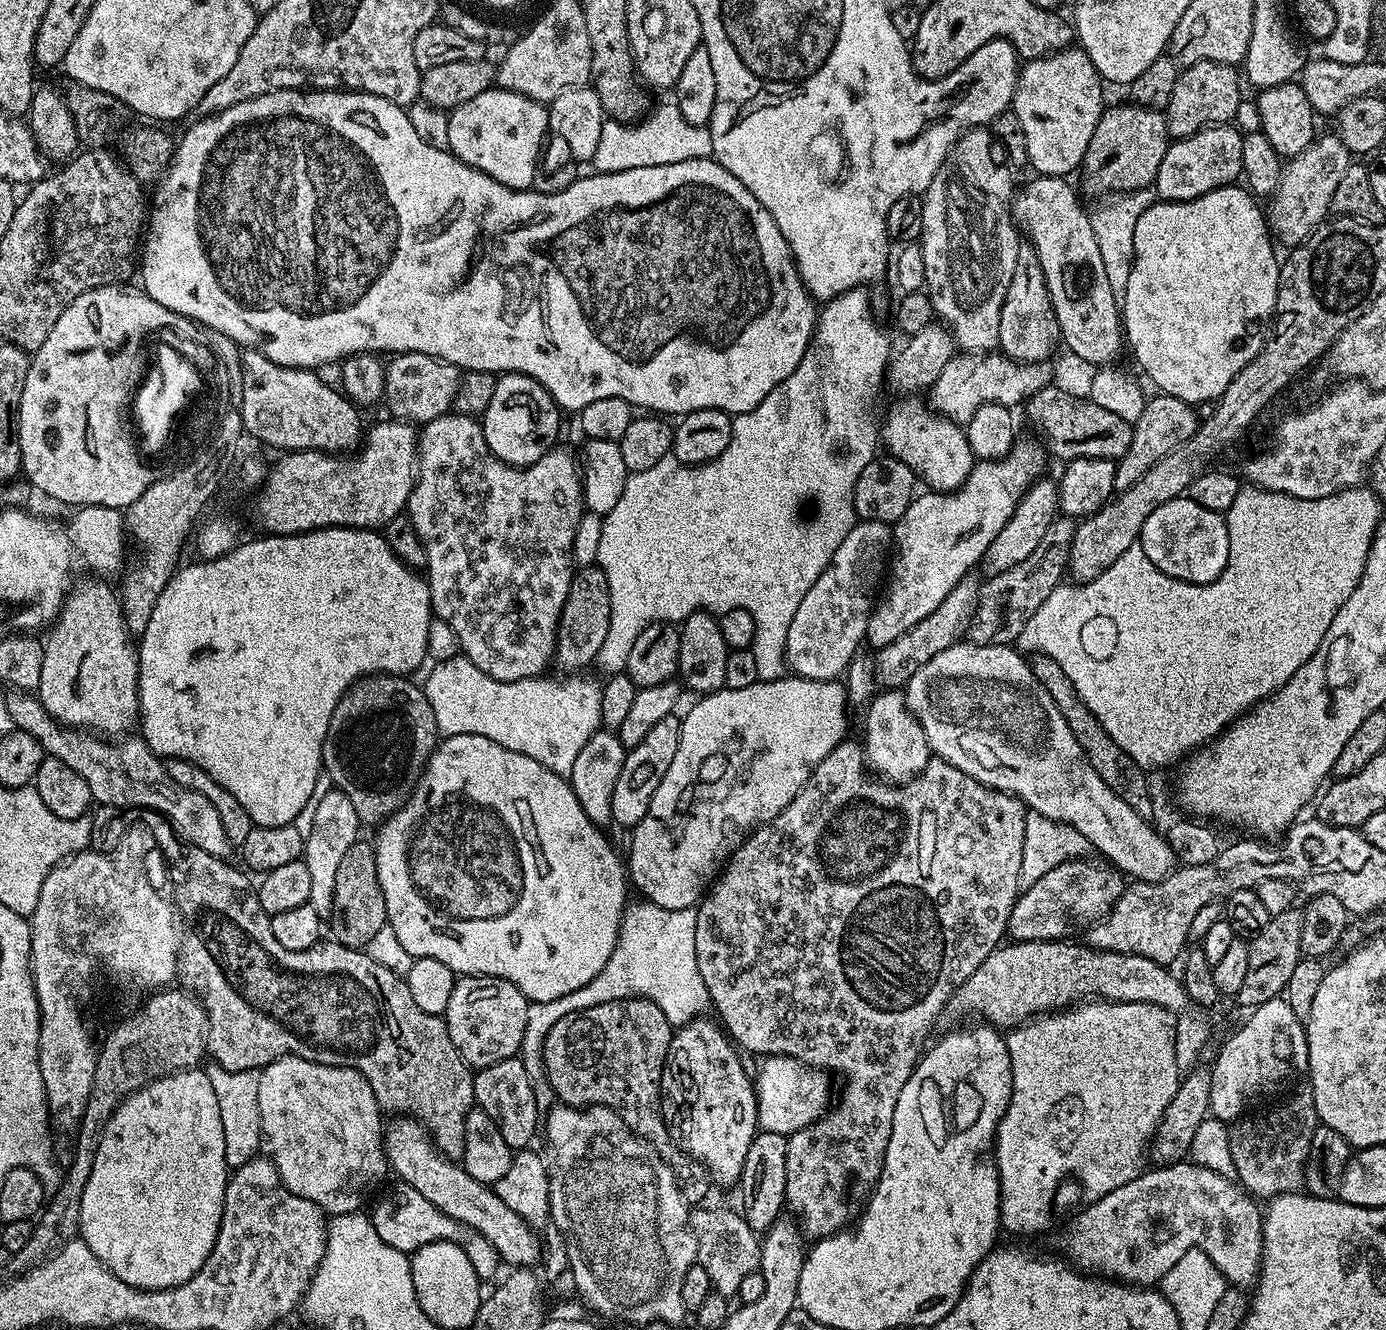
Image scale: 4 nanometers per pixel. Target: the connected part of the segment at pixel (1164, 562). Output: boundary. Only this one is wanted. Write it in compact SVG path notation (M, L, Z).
M1186 494L1170 502L1162 502L1162 506L1146 518L1138 542L1142 550L1146 550L1146 558L1150 558L1162 574L1191 584L1214 582L1214 578L1226 570L1226 562L1230 558L1227 519L1219 512L1206 510L1206 506L1198 506L1198 502Z

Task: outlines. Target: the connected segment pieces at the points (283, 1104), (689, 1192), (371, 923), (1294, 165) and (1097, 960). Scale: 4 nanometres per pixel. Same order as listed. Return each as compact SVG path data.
M281 1056L273 1064L266 1065L259 1073L258 1082L258 1110L260 1111L260 1135L262 1137L262 1148L265 1148L270 1157L272 1165L278 1170L286 1190L298 1194L298 1198L306 1198L314 1202L326 1214L341 1216L347 1212L355 1212L363 1209L364 1199L379 1186L384 1180L384 1175L389 1175L388 1157L384 1155L384 1134L385 1129L380 1128L380 1116L382 1109L374 1098L374 1090L370 1090L370 1082L357 1068L346 1068L344 1065L330 1066L319 1064L313 1060L307 1060L301 1056Z
M640 996L618 1002L602 1002L602 1006L590 1006L586 1010L578 1010L554 1022L550 1034L546 1034L544 1074L552 1088L553 1097L561 1105L570 1108L599 1106L617 1112L626 1122L628 1129L650 1146L654 1146L657 1154L669 1164L680 1187L682 1198L687 1204L700 1206L707 1201L704 1199L707 1198L708 1191L713 1191L713 1182L708 1177L706 1166L702 1166L702 1162L695 1160L677 1143L673 1129L669 1127L660 1112L660 1079L666 1054L670 1050L673 1031L672 1023L666 1018L666 1014L662 1014L662 1010L654 1006L654 1002L643 1000Z
M357 838L354 846L346 850L342 862L338 865L338 874L334 881L334 902L332 903L331 939L347 948L367 949L370 938L378 934L388 922L386 914L386 898L382 894L382 886L378 882L378 862L376 849L364 838Z
M1337 134L1319 135L1300 154L1291 157L1281 169L1279 186L1270 198L1266 218L1272 234L1288 248L1308 239L1314 229L1327 219L1335 187L1352 162L1352 153Z
M1063 940L1004 942L952 993L951 1011L973 1012L1000 1030L1011 1030L1041 1014L1063 1010L1089 998L1146 1002L1180 1014L1190 1001L1184 981L1163 964L1138 954L1105 952L1087 943Z

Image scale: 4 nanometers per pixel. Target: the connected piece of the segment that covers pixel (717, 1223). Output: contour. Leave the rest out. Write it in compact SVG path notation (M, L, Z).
M697 1207L690 1216L696 1239L696 1263L710 1274L714 1291L732 1298L736 1296L738 1286L742 1286L743 1279L760 1267L761 1237L745 1222L739 1211L727 1212L724 1208L708 1207Z

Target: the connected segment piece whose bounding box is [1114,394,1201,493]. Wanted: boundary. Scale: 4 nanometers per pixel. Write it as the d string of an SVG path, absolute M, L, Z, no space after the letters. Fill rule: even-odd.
M1156 394L1156 397L1149 399L1144 405L1142 415L1132 425L1133 437L1130 441L1130 448L1126 454L1115 461L1116 473L1114 474L1114 486L1117 493L1126 491L1130 486L1150 470L1162 458L1169 456L1186 438L1196 433L1196 427L1200 425L1201 417L1196 416L1197 409L1193 405L1182 402L1182 398L1174 398L1163 394Z

